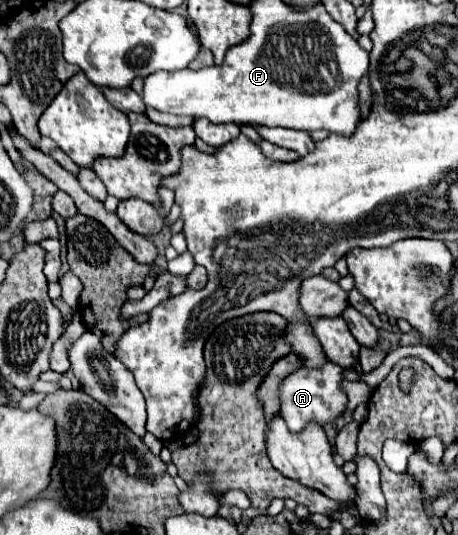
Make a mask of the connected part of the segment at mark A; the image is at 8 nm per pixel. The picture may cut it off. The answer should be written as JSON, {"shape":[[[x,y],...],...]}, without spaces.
{"shape":[[[327,361],[321,368],[299,368],[281,382],[277,394],[281,400],[279,414],[291,432],[301,432],[309,422],[317,422],[319,426],[331,424],[345,412],[349,400],[340,384],[342,371],[338,364]]]}

